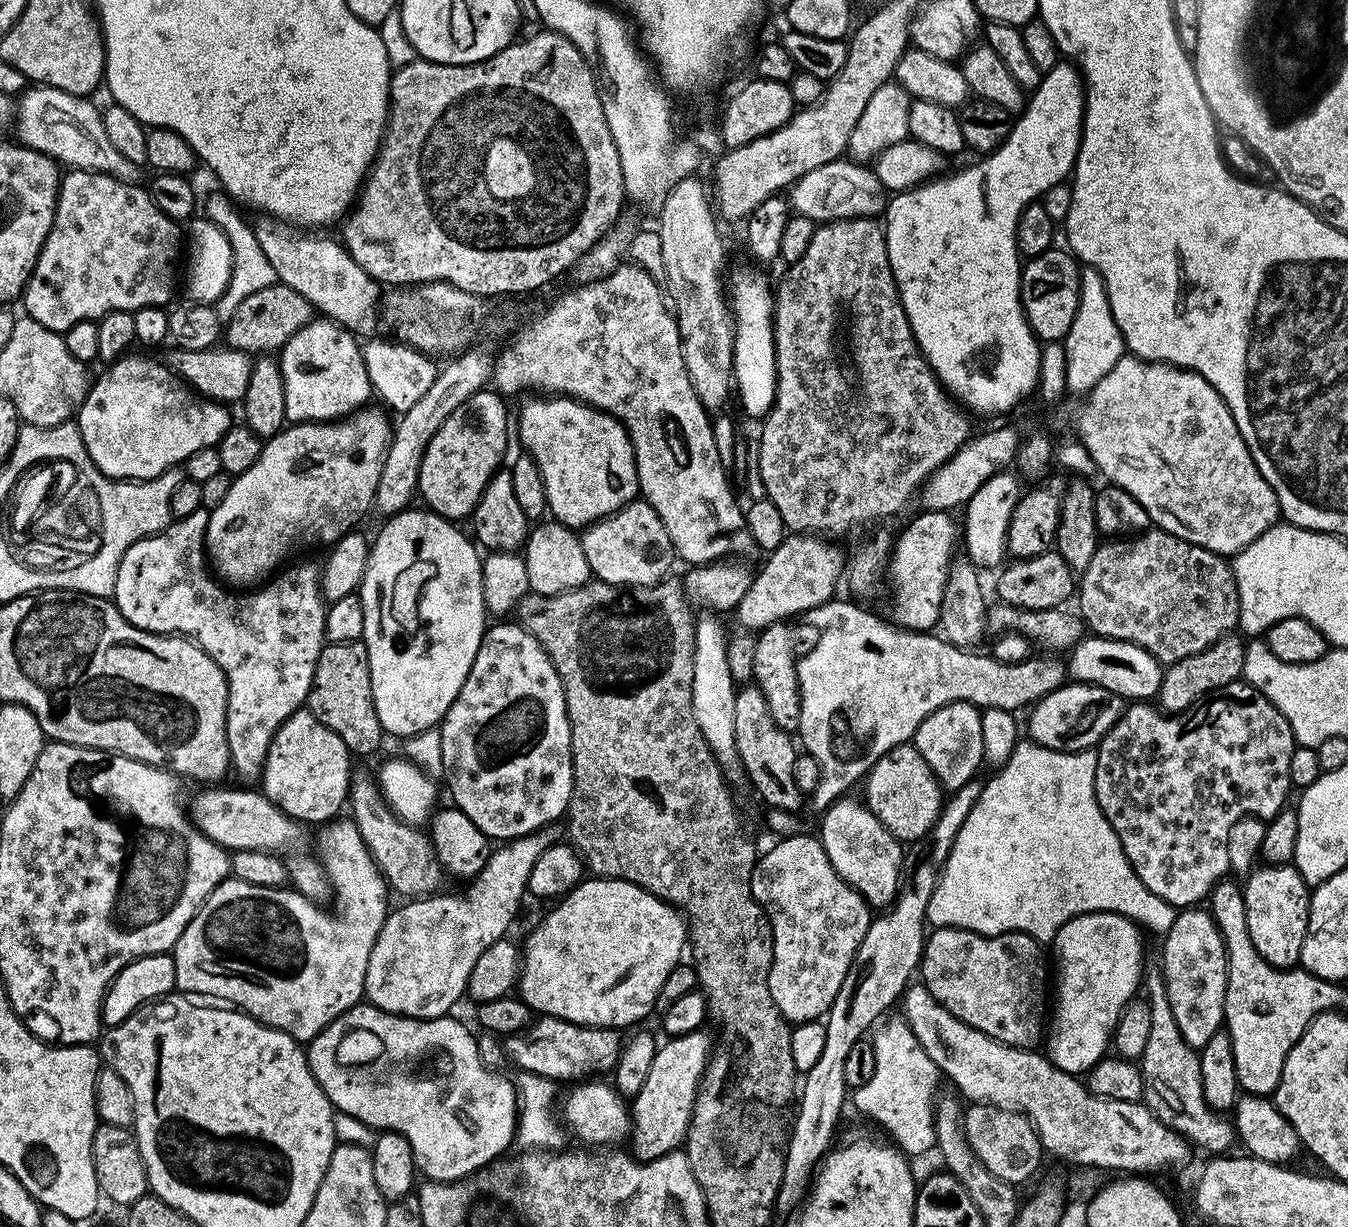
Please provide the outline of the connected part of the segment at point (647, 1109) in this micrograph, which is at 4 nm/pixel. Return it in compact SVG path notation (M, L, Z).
M701 1030L685 1036L674 1036L665 1039L657 1047L650 1074L630 1104L634 1140L636 1136L634 1156L637 1161L657 1160L660 1156L677 1151L687 1141L696 1095L700 1093L700 1082L704 1079L704 1071L708 1068L710 1053L714 1048L713 1037L711 1040L706 1033Z

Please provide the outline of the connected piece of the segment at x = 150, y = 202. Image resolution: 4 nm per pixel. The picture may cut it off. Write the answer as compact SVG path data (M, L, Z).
M68 170L63 173L52 233L42 246L22 297L23 311L34 318L34 322L42 322L42 326L63 334L78 322L99 321L101 316L114 310L136 313L140 308L167 305L172 291L178 288L176 267L182 264L182 228L177 221L162 214L151 191L140 186L101 172Z

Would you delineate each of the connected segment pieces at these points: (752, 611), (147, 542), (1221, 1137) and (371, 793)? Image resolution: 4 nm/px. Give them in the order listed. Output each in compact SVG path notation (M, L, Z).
M788 534L774 551L767 553L764 565L753 575L746 598L738 602L734 617L741 629L759 630L787 621L787 616L799 612L811 614L818 606L837 595L836 583L841 583L846 556L829 539L816 534Z
M201 507L194 510L194 514L186 514L186 518L173 519L161 532L143 536L141 540L134 542L134 546L130 546L126 554L122 554L122 562L118 562L118 574L111 599L122 618L138 626L138 630L159 632L161 636L179 634L199 644L202 651L210 654L214 662L218 662L228 683L226 734L231 767L242 779L259 781L264 774L266 754L270 750L274 734L278 734L290 714L305 707L314 682L316 663L326 643L326 601L320 591L321 569L312 564L296 564L293 568L285 567L255 590L248 590L243 594L225 590L206 563L204 535L208 529L208 513L209 509Z
M1149 967L1145 971L1142 981L1143 991L1150 1006L1150 1038L1146 1038L1146 1050L1138 1058L1142 1082L1144 1083L1143 1104L1162 1121L1168 1128L1173 1128L1180 1136L1188 1141L1189 1145L1205 1148L1208 1154L1224 1154L1234 1144L1234 1124L1227 1115L1215 1112L1202 1098L1202 1074L1200 1073L1200 1054L1182 1038L1178 1030L1178 1022L1174 1022L1174 1010L1170 1010L1170 1002L1164 985L1164 974L1159 967Z
M357 771L349 785L349 803L351 819L358 826L359 833L370 849L376 864L388 881L389 887L404 898L421 898L433 895L444 879L444 871L436 856L431 835L423 829L405 823L388 806L379 783L364 772Z

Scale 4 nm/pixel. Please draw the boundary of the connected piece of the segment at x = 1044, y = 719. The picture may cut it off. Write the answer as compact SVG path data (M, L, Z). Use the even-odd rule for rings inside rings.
M1066 682L1058 690L1046 694L1031 705L1028 732L1031 743L1040 744L1055 752L1087 752L1095 749L1124 712L1126 701L1102 686Z

